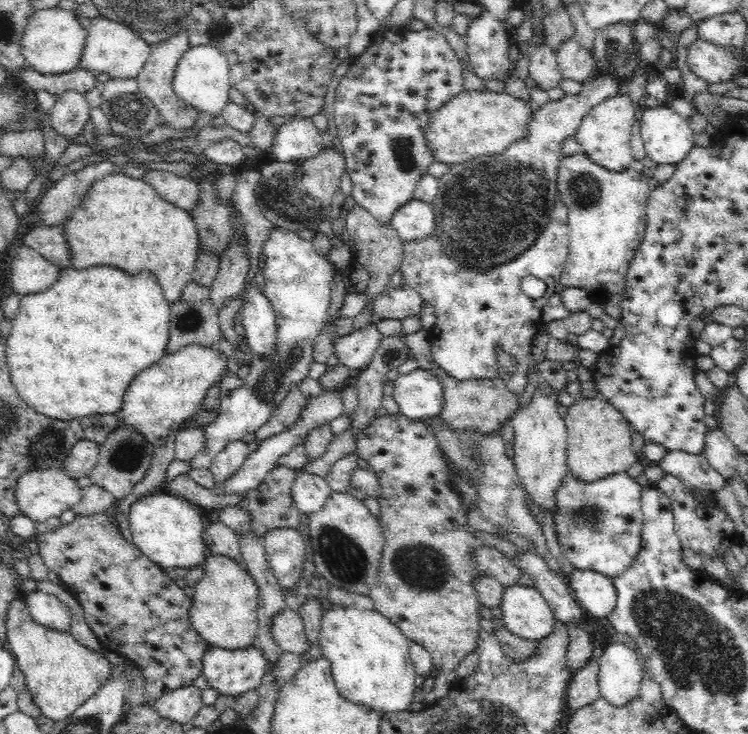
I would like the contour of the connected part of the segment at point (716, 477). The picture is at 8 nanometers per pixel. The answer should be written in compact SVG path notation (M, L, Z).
M669 451L658 462L665 474L671 474L680 483L695 487L698 491L717 493L723 489L726 480L718 474L703 457L682 451Z

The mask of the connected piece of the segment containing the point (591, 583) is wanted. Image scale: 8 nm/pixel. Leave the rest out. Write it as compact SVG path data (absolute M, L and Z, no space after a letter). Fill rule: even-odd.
M574 569L566 581L574 599L590 616L604 618L614 610L617 590L613 578L591 570Z

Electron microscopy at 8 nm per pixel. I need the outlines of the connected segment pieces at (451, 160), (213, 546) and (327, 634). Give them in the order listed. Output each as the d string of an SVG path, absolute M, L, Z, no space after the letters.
M461 91L456 98L450 98L428 118L428 128L424 130L424 136L436 161L448 165L460 164L501 154L512 143L528 138L528 122L533 111L530 101L517 99L508 93Z
M222 521L210 524L203 532L205 550L208 555L227 555L245 567L236 535Z
M335 605L332 610L324 611L319 634L322 654L331 662L331 675L342 698L348 702L359 703L360 706L367 706L370 710L379 712L381 716L409 710L414 702L414 691L418 689L414 685L417 675L409 653L409 641L402 635L398 626L384 618L379 611L356 610L355 607Z

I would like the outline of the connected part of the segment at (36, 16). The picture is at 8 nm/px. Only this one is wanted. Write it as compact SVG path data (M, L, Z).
M58 7L37 11L28 20L19 42L19 51L25 62L40 74L67 73L78 68L86 33L70 11Z

